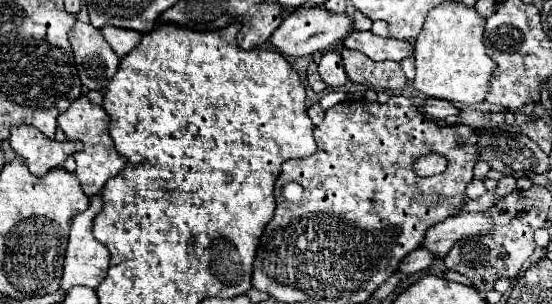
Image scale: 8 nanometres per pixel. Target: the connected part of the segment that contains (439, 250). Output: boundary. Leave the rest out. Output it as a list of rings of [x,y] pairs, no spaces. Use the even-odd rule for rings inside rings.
[[[462,213],[456,217],[448,217],[446,221],[440,221],[432,229],[428,229],[422,247],[438,257],[446,257],[446,253],[458,239],[488,235],[490,229],[492,221],[482,213]]]

